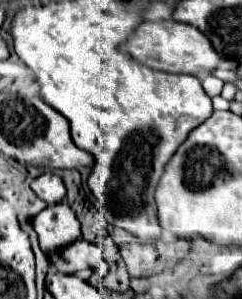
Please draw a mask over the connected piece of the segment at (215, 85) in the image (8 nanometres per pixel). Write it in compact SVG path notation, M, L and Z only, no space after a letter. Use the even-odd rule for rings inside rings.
M209 74L209 76L205 76L205 78L203 78L203 82L201 82L201 84L203 84L203 90L207 92L207 96L211 96L211 98L213 98L213 96L219 96L219 94L221 94L223 80L219 80L219 78L215 78L215 76L211 76L211 74Z

